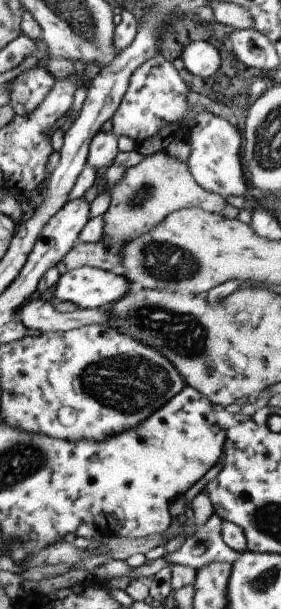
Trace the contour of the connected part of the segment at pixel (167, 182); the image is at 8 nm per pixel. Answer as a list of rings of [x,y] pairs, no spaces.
[[[166,151],[143,156],[136,165],[126,168],[121,179],[110,187],[110,202],[101,215],[103,236],[96,243],[78,243],[70,248],[55,265],[61,276],[68,270],[92,266],[115,274],[124,274],[121,265],[121,247],[139,235],[150,231],[169,213],[182,208],[200,208],[202,211],[219,214],[227,203],[221,195],[204,191],[192,177],[186,162],[169,156]]]

